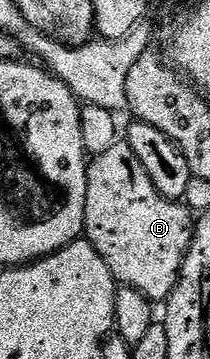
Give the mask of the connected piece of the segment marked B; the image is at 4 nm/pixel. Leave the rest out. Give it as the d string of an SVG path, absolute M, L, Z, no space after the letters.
M117 142L89 163L84 230L86 239L102 254L106 266L110 266L117 285L138 290L150 301L164 302L179 280L180 268L192 244L194 216L183 203L166 200L158 194L154 182L150 182L150 174L134 158L134 150L130 150L127 142Z

